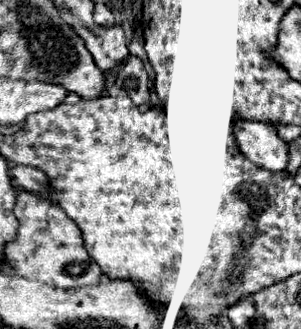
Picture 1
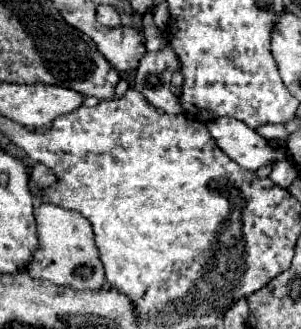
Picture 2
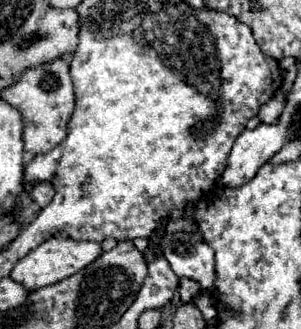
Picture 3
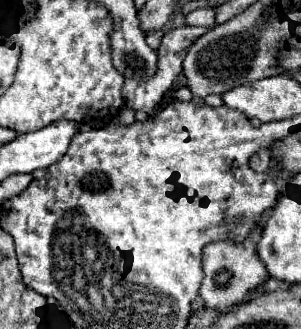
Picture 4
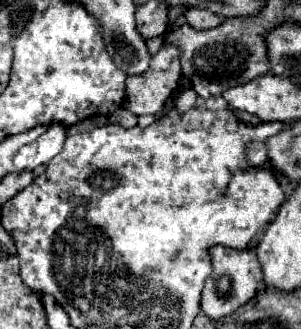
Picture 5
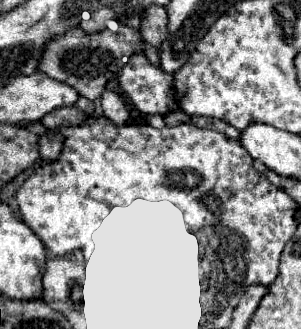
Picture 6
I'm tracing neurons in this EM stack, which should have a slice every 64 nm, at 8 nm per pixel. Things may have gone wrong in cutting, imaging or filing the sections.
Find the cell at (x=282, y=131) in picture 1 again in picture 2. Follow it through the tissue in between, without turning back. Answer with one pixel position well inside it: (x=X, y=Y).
(x=272, y=133)

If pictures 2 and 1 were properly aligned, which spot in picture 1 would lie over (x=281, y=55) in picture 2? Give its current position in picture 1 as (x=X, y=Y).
(x=298, y=58)

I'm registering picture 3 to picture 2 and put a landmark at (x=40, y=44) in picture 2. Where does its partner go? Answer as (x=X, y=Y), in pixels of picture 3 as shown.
(x=80, y=312)

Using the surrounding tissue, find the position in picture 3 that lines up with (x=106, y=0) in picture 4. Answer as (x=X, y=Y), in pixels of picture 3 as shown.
(x=240, y=309)

